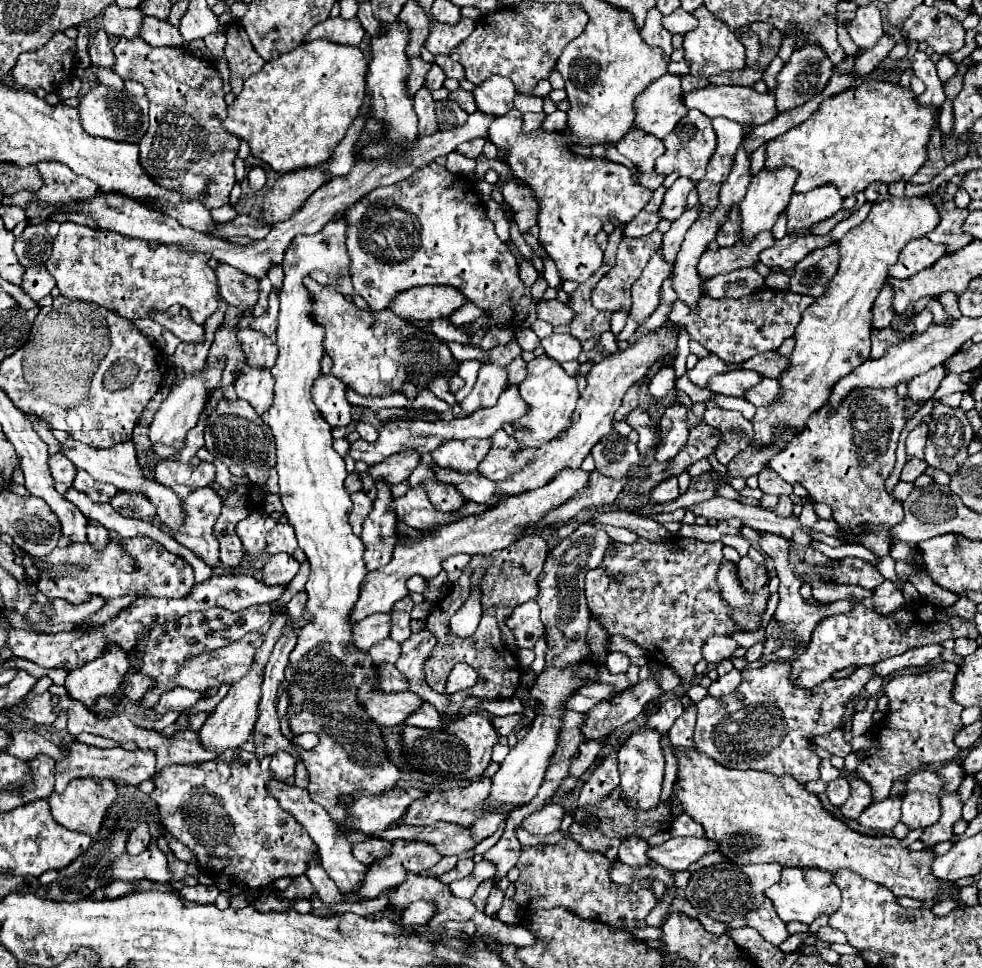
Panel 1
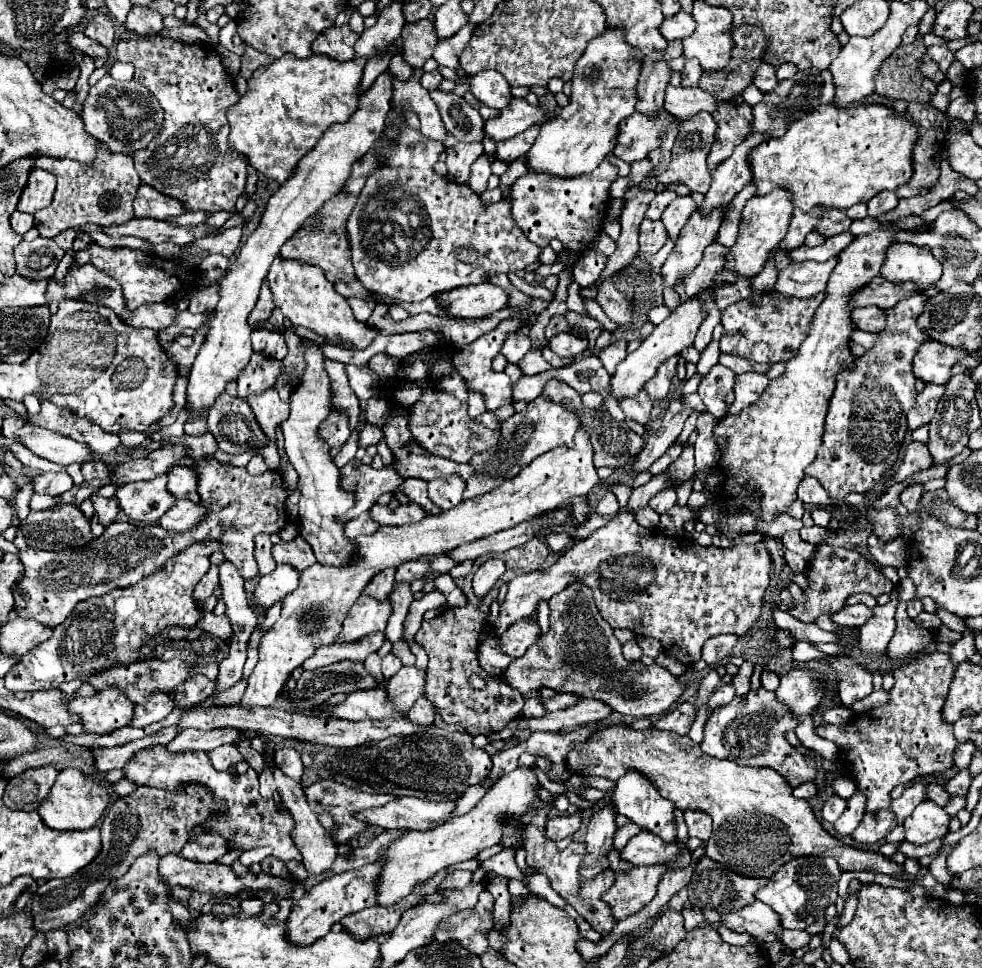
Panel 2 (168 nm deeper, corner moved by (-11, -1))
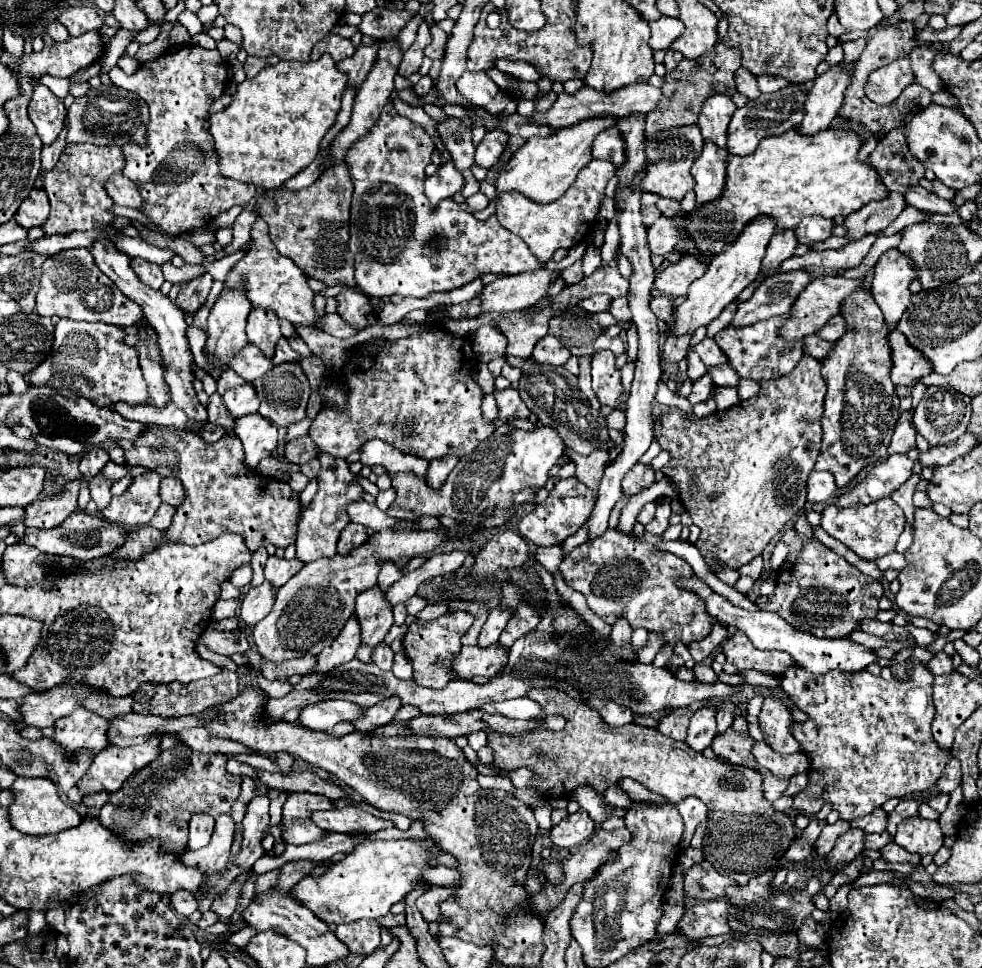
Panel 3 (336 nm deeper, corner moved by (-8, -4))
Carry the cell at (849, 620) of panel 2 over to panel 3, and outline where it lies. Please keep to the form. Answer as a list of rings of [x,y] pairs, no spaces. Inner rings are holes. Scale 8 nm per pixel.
[[[863,620],[863,622],[861,622],[861,630],[867,632],[867,634],[873,634],[873,636],[883,638],[883,636],[891,630],[891,624],[889,624],[889,622],[883,624],[883,622],[879,622],[879,620]]]

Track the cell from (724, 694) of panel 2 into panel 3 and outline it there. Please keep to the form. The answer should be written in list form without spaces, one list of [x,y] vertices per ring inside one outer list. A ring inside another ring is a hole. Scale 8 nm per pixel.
[[[705,706],[691,716],[685,742],[695,750],[703,752],[715,738],[715,706]]]

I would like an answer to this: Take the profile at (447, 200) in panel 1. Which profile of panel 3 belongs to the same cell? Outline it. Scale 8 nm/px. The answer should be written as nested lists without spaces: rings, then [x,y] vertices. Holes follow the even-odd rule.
[[[391,102],[385,104],[381,116],[373,128],[355,140],[345,156],[345,164],[351,172],[351,180],[355,186],[353,202],[351,202],[351,240],[349,248],[355,256],[355,280],[357,288],[369,298],[383,296],[413,296],[425,298],[433,292],[455,290],[483,274],[517,274],[539,268],[537,260],[529,252],[529,246],[519,236],[513,236],[509,230],[497,224],[497,218],[491,216],[487,222],[475,220],[469,212],[461,210],[453,200],[443,200],[433,212],[425,192],[425,166],[431,162],[431,154],[435,144],[431,136],[411,120],[399,116]],[[431,242],[439,244],[439,250],[427,248]]]

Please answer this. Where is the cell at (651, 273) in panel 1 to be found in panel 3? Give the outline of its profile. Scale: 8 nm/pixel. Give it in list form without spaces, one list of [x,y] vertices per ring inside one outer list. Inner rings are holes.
[[[705,140],[705,146],[691,168],[691,174],[695,178],[697,206],[721,194],[721,188],[725,184],[725,158],[725,148],[719,148],[711,140]]]

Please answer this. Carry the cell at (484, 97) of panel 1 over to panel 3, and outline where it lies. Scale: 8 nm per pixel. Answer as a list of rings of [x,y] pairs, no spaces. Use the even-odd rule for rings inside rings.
[[[463,72],[455,86],[475,106],[489,104],[499,92],[499,86],[485,72]]]

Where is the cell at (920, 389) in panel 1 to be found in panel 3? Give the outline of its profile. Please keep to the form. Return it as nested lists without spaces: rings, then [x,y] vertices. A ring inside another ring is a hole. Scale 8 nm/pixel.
[[[903,412],[895,424],[895,432],[891,438],[891,444],[887,448],[887,454],[907,454],[911,448],[915,448],[915,428],[911,426],[911,412]]]

